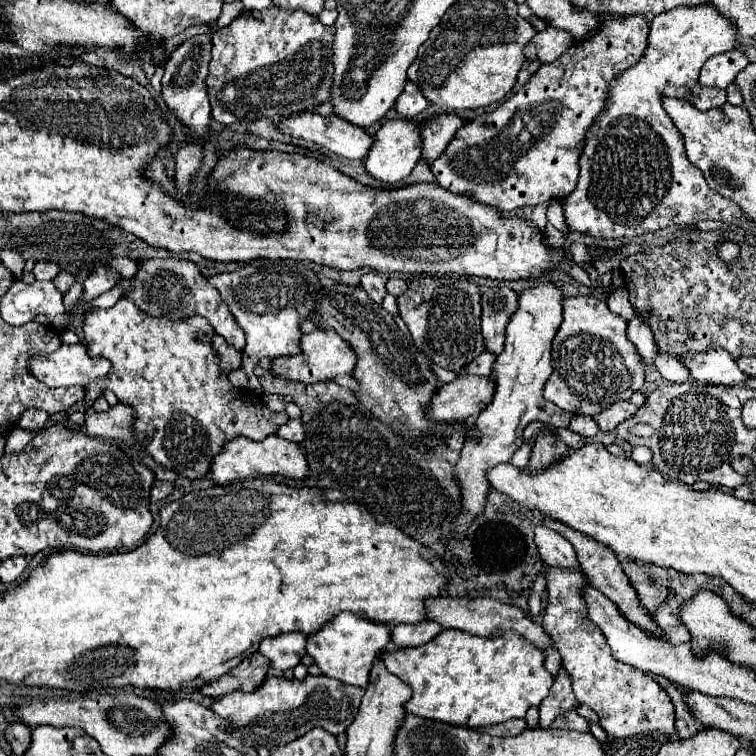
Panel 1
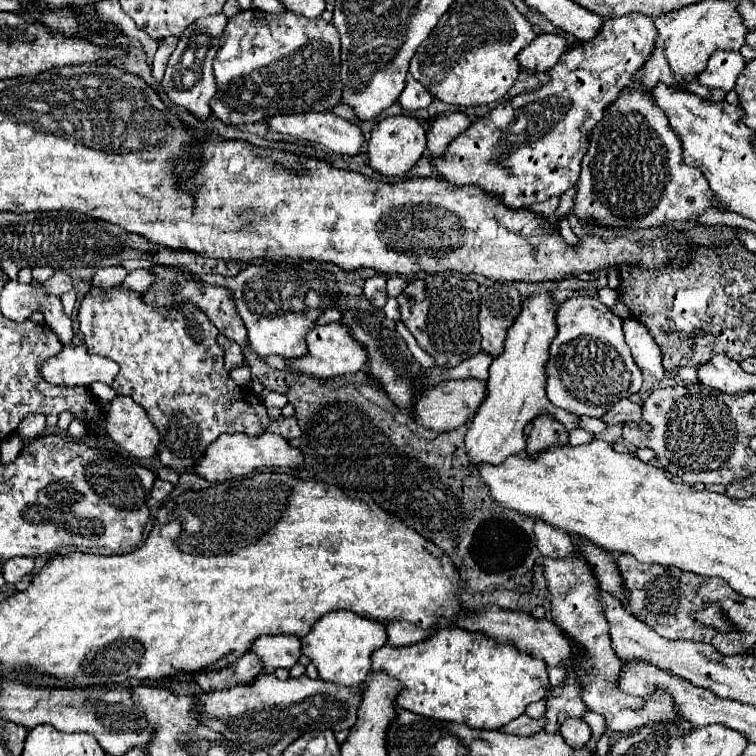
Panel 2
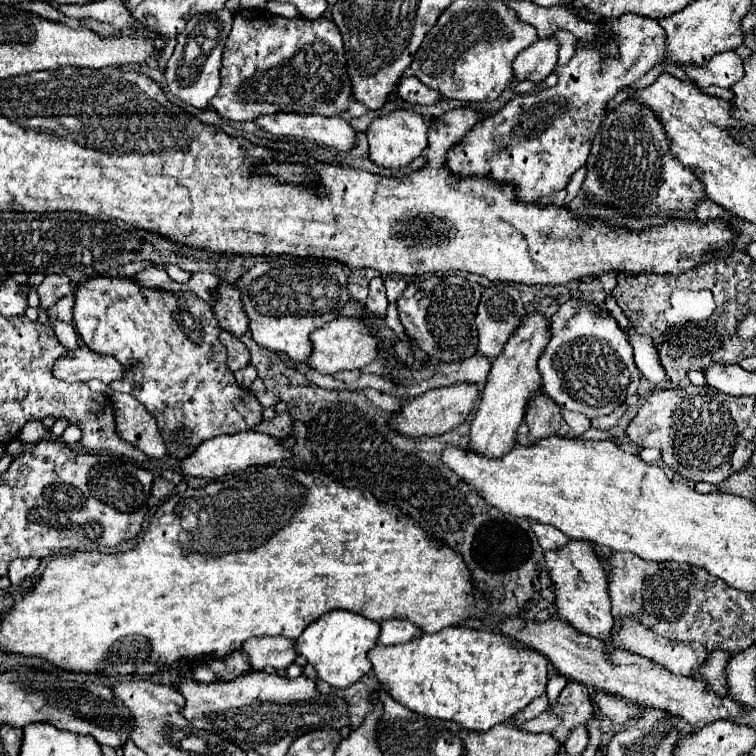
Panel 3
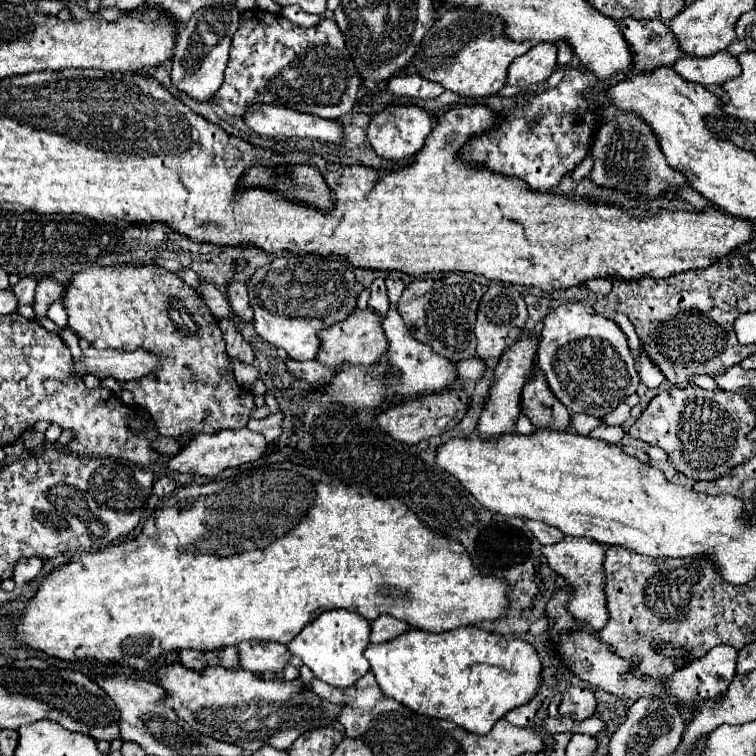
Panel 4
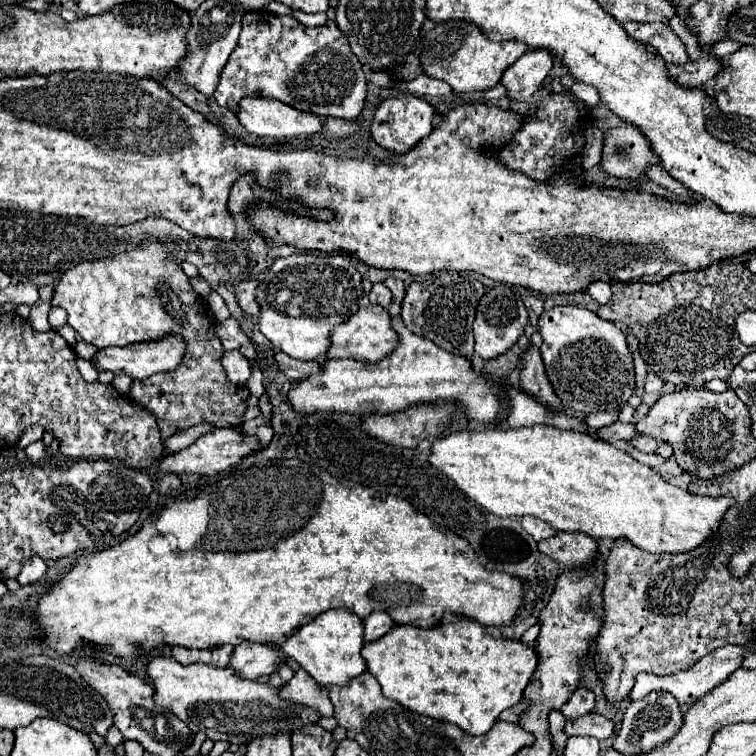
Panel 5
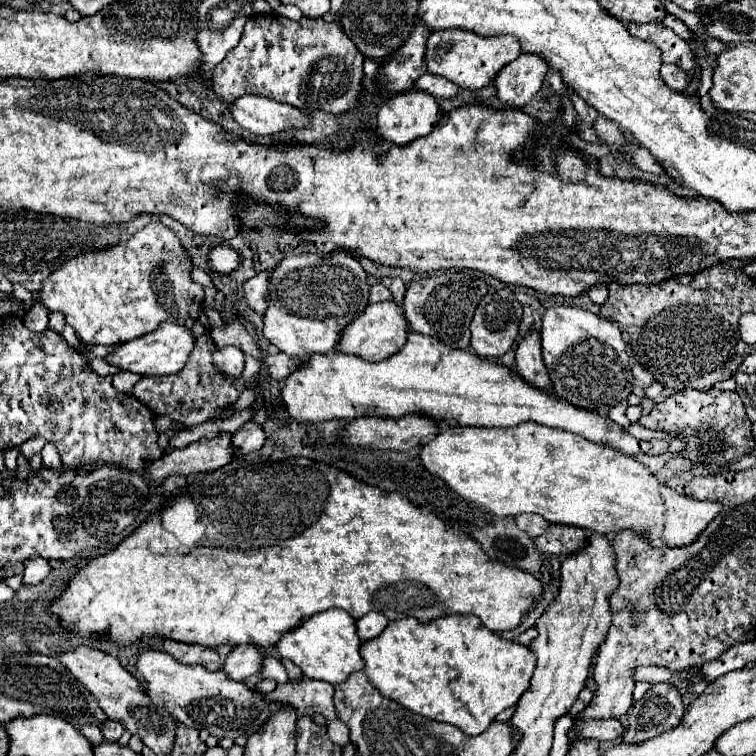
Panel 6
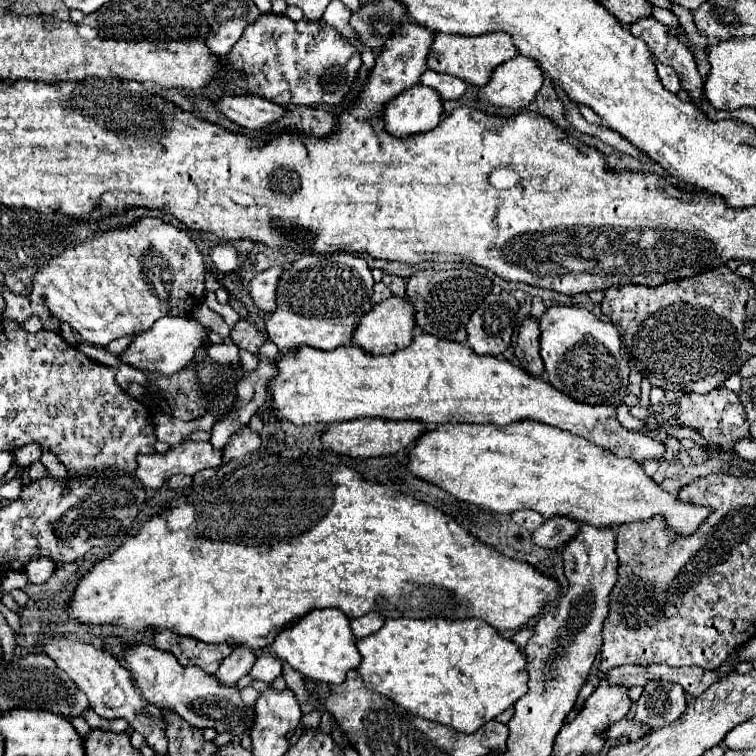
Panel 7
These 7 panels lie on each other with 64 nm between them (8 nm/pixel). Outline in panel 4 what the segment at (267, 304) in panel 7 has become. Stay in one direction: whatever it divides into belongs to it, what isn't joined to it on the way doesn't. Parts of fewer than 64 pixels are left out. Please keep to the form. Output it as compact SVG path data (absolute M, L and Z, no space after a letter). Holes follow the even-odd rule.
M232 282L228 286L228 302L232 316L238 316L242 322L252 320L252 308L248 308L248 288L244 282Z

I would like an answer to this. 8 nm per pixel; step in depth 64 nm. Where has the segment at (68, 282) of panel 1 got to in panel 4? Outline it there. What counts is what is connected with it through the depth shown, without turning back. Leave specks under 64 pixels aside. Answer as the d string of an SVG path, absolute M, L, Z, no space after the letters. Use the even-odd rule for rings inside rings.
M44 278L38 282L36 288L36 300L34 300L34 312L36 316L46 316L46 310L52 302L56 302L58 298L62 298L66 292L66 286L60 284L54 278Z

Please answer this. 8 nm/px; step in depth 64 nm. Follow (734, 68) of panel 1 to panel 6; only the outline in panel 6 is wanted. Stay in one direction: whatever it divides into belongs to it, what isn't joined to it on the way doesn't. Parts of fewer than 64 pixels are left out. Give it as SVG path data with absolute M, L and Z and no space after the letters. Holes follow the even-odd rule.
M662 64L662 78L676 92L682 92L684 88L688 88L688 84L694 80L694 76L696 76L694 70L692 72L684 72L676 64Z

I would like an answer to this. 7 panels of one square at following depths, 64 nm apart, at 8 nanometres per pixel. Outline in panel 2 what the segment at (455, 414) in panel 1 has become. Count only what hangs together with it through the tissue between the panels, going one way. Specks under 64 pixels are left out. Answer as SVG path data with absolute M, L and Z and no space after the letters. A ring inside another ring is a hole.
M468 378L468 380L444 380L440 384L436 384L434 388L426 390L426 394L416 400L416 408L412 412L412 420L418 426L430 428L430 430L448 432L448 430L454 430L454 428L466 424L466 420L472 414L476 414L476 410L480 408L480 404L482 404L484 398L486 398L486 382L480 382L476 378Z

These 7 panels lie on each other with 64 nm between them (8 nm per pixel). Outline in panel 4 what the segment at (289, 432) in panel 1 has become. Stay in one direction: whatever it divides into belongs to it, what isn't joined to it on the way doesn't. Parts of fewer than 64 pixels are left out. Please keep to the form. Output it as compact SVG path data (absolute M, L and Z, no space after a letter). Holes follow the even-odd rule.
M278 412L278 414L270 414L264 420L254 420L252 418L248 421L247 427L254 432L260 432L262 436L266 436L268 442L274 442L282 434L282 420L284 420L284 414Z

